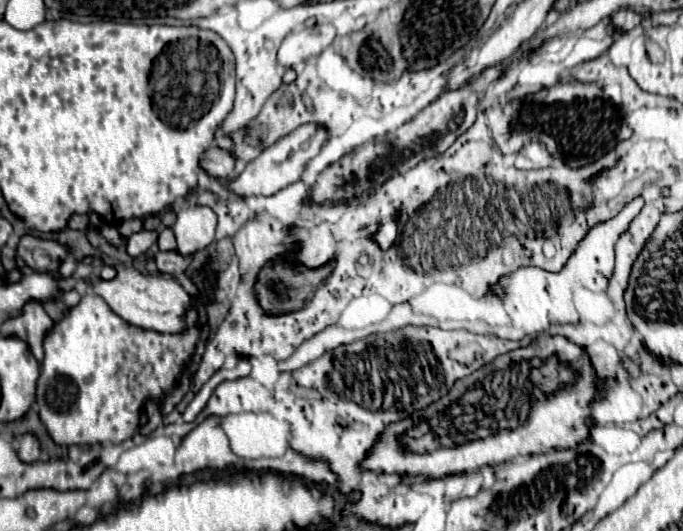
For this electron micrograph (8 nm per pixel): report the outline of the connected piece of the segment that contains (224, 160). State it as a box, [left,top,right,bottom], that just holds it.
[200,147,234,179]

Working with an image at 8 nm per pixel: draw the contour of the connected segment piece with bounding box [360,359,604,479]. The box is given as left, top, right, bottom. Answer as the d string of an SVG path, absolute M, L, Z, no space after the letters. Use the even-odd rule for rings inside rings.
M586 359L586 363L578 363L578 369L582 369L582 385L578 385L578 379L572 387L564 387L562 391L551 394L545 399L535 402L531 407L528 417L518 429L502 429L498 433L492 433L490 437L466 441L456 447L438 447L434 451L422 451L414 453L408 451L402 441L410 441L406 437L406 429L412 427L412 417L402 421L402 425L388 425L372 449L366 453L366 457L360 461L362 471L374 471L374 473L390 473L400 477L418 477L420 473L426 479L442 479L456 473L468 473L482 469L486 465L500 465L506 463L518 455L532 455L532 453L548 453L554 449L576 449L582 441L590 437L590 409L592 403L598 399L598 393L604 389L604 379L594 371L592 361Z

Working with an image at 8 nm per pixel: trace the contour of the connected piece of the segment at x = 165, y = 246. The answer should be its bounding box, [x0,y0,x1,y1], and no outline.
[158,227,176,251]

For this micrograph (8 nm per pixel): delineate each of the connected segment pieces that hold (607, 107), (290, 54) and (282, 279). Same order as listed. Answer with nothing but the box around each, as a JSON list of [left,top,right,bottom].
[[486,81,624,167],[278,23,336,67],[254,243,336,315]]

